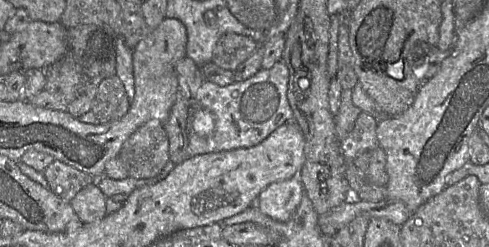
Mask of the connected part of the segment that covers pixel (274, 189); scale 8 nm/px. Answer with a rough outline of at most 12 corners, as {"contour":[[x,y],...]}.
{"contour":[[298,177],[267,186],[257,198],[266,216],[286,222],[304,195]]}

